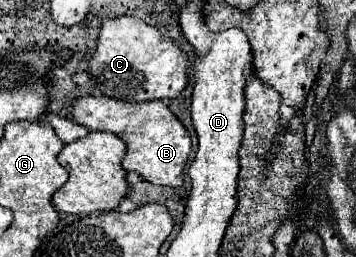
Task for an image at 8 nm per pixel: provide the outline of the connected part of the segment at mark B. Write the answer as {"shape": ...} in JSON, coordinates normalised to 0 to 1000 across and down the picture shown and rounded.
{"shape":[[[228,377],[205,409],[205,463],[250,510],[306,510],[346,541],[357,595],[340,642],[351,665],[374,665],[430,720],[514,720],[514,658],[537,595],[537,541],[458,393],[346,401],[306,377]]]}

